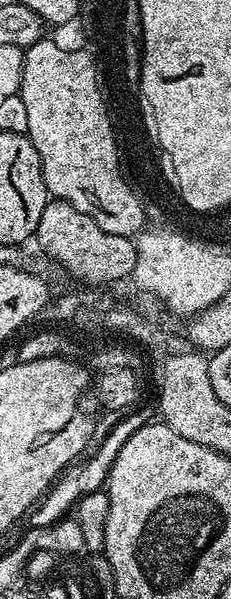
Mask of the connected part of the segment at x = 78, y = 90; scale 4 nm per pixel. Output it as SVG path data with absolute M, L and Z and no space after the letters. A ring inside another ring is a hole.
M42 37L24 50L18 95L21 101L25 101L29 117L26 136L37 149L48 196L65 200L73 209L87 215L101 229L105 229L105 233L138 236L144 230L143 207L135 196L138 195L136 188L130 186L121 170L119 148L107 128L107 119L104 119L103 107L95 89L94 72L91 71L91 60L86 50L70 51L49 37Z

